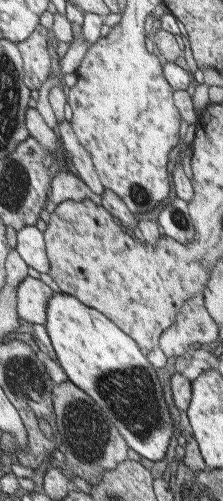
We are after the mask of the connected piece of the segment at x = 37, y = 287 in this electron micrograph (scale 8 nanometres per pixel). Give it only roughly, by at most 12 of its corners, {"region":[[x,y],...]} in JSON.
{"region":[[28,275],[16,289],[25,327],[47,322],[55,292]]}

